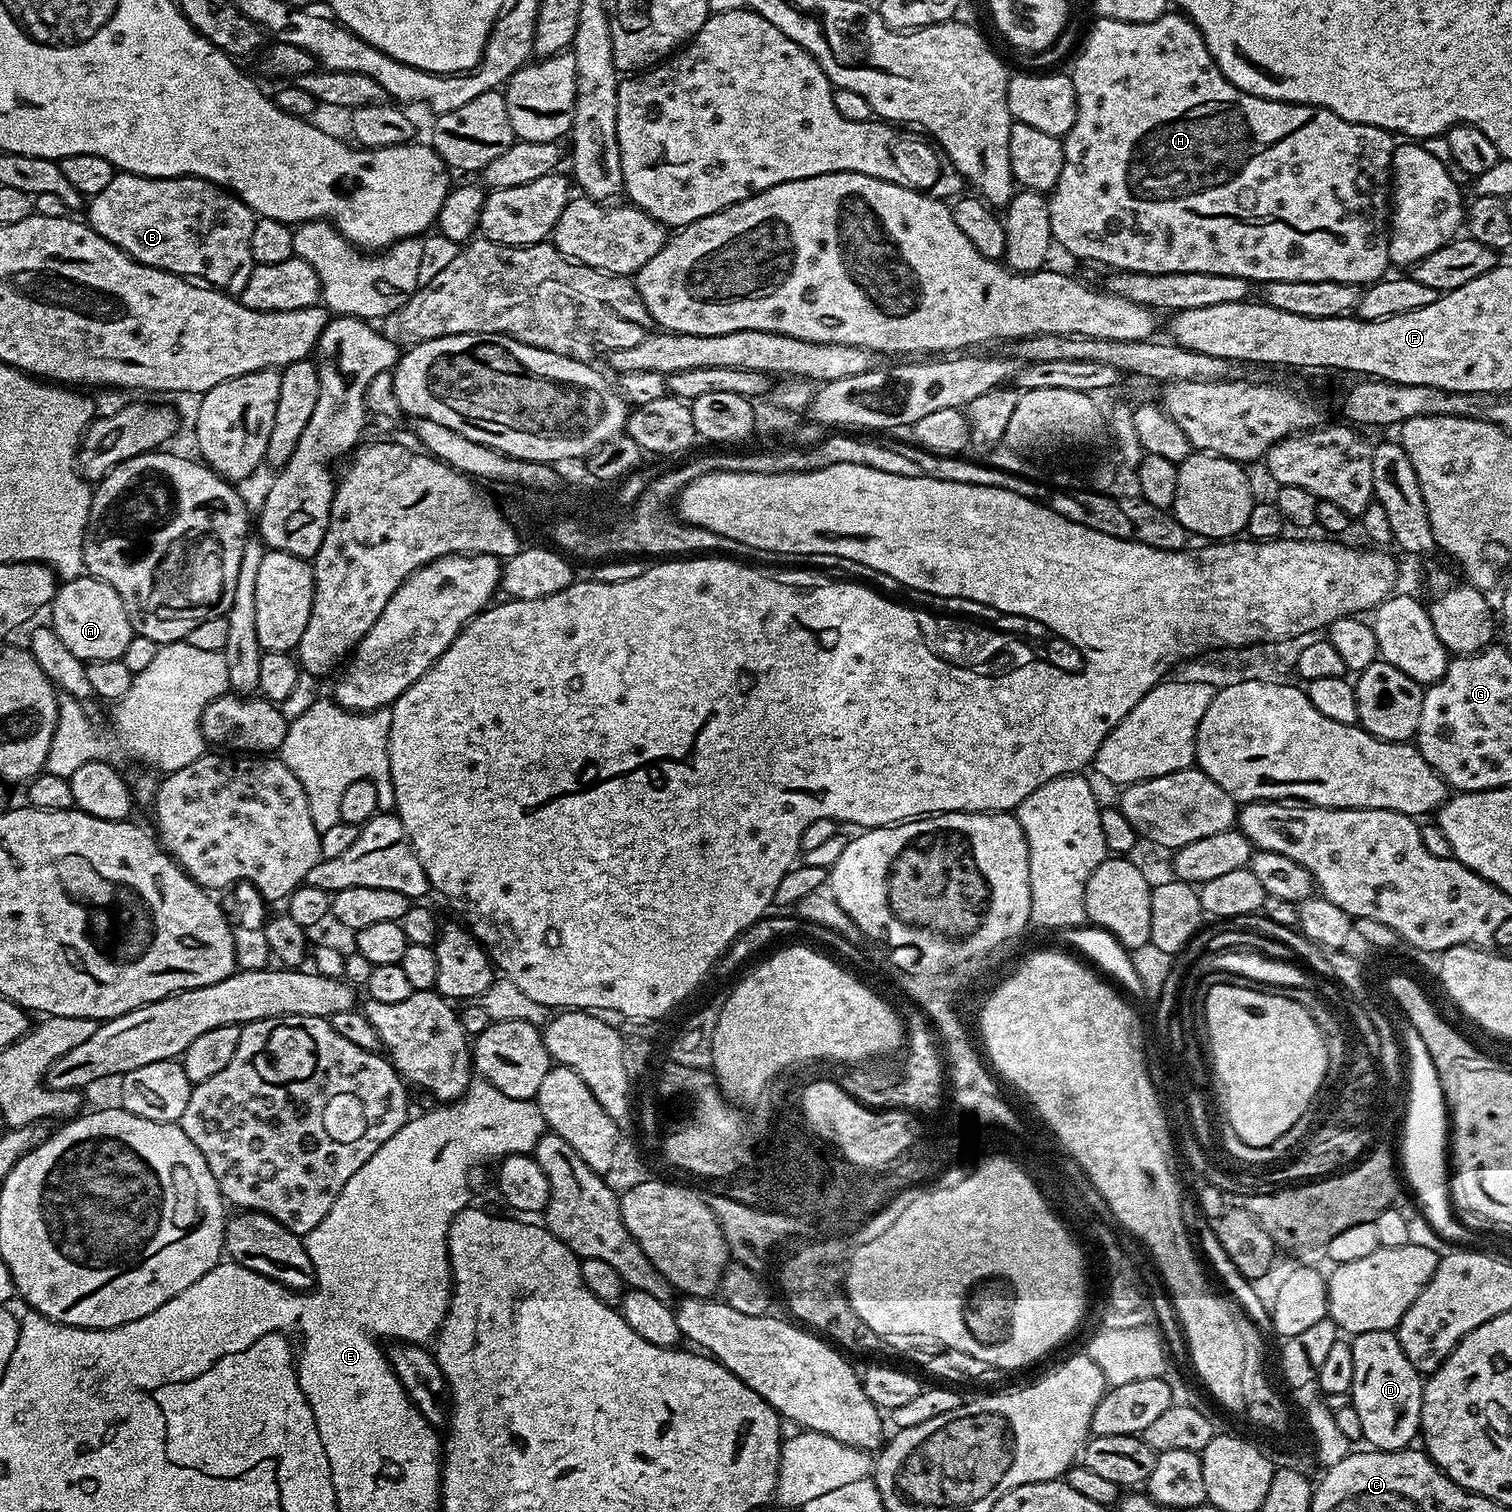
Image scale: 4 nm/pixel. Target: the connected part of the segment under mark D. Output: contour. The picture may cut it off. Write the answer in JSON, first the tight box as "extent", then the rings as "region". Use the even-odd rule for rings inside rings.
{"extent":[1350,1330,1424,1452],"region":[[[1370,1330],[1351,1337],[1350,1343],[1354,1354],[1352,1408],[1358,1410],[1363,1439],[1382,1452],[1397,1452],[1399,1448],[1409,1447],[1420,1432],[1424,1393],[1421,1373],[1416,1371],[1410,1358],[1406,1358],[1395,1331]]]}

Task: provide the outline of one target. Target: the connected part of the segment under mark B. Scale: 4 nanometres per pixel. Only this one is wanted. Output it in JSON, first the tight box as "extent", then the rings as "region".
{"extent":[86,171,257,298],"region":[[[117,171],[102,194],[87,201],[86,222],[106,242],[118,246],[139,264],[158,270],[166,270],[175,276],[183,276],[193,282],[203,282],[233,298],[250,282],[254,267],[250,254],[250,237],[254,235],[257,215],[227,188],[212,184],[197,176],[175,176],[174,178],[150,178],[129,172]]]}

